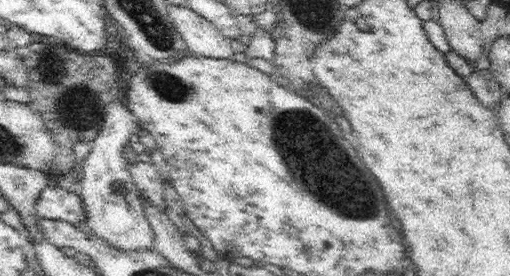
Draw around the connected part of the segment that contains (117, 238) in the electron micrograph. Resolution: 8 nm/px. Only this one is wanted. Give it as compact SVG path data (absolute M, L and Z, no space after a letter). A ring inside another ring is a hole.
M119 100L107 107L106 117L103 121L101 130L90 146L91 151L88 157L82 162L82 181L80 182L80 192L84 221L89 232L108 240L110 244L117 248L133 250L137 248L149 248L152 246L153 231L148 218L146 217L143 202L138 195L136 182L132 179L131 167L124 158L123 150L132 134L139 131L136 118L128 107L124 107Z

